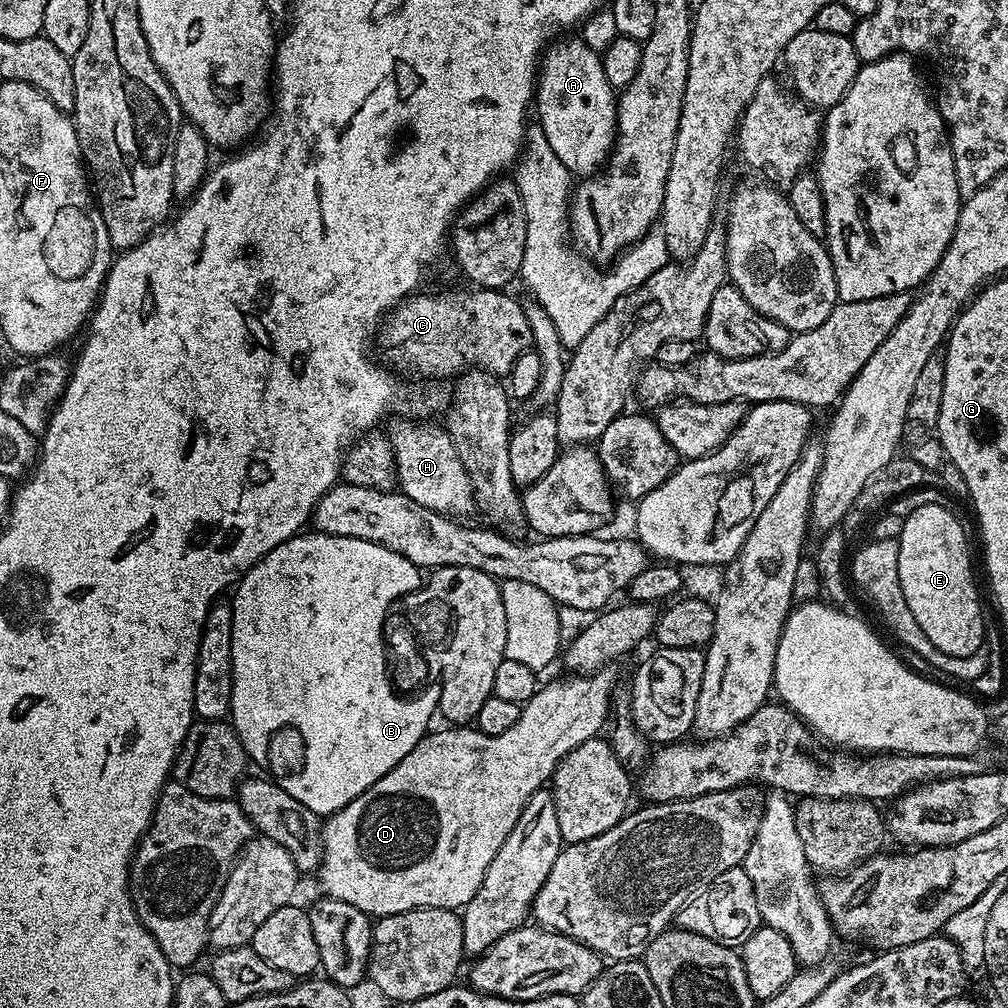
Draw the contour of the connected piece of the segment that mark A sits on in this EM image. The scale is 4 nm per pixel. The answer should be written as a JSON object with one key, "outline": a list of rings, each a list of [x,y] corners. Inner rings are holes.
{"outline":[[[565,38],[557,39],[555,42],[549,43],[548,47],[542,53],[540,67],[538,69],[538,83],[534,93],[534,112],[540,115],[538,127],[544,132],[547,142],[550,142],[550,147],[558,156],[563,166],[572,173],[576,178],[591,178],[601,171],[608,163],[608,157],[616,142],[616,105],[618,103],[617,93],[612,88],[610,82],[606,78],[606,70],[603,69],[604,61],[594,50],[590,50],[590,46],[586,46],[583,39],[564,40]]]}

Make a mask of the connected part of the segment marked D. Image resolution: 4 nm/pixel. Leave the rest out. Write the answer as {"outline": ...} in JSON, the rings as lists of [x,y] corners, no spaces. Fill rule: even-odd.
{"outline":[[[607,666],[599,671],[589,672],[588,675],[576,674],[569,677],[570,680],[557,678],[552,683],[537,687],[534,698],[530,698],[530,702],[522,705],[518,722],[514,722],[514,726],[510,726],[506,734],[487,736],[476,731],[472,726],[444,726],[441,732],[429,731],[420,739],[418,746],[414,746],[414,750],[410,750],[410,754],[406,754],[406,758],[402,758],[402,762],[394,766],[394,770],[382,774],[382,778],[378,778],[378,782],[374,782],[370,790],[358,794],[354,802],[350,802],[342,810],[338,810],[333,816],[323,821],[324,861],[320,863],[318,869],[320,884],[324,887],[323,895],[332,896],[342,902],[350,902],[350,906],[358,906],[358,910],[362,910],[370,918],[393,916],[415,908],[463,909],[464,905],[470,902],[470,898],[478,894],[478,886],[482,886],[482,878],[486,878],[486,870],[490,870],[490,862],[494,862],[494,854],[502,850],[502,842],[506,842],[510,830],[514,830],[514,822],[518,822],[526,802],[530,802],[532,795],[541,791],[551,781],[558,762],[562,762],[562,758],[570,754],[570,750],[582,746],[582,742],[595,740],[601,735],[600,727],[608,716],[608,707],[612,704],[612,691],[616,688],[616,676],[611,672],[612,670]]]}

